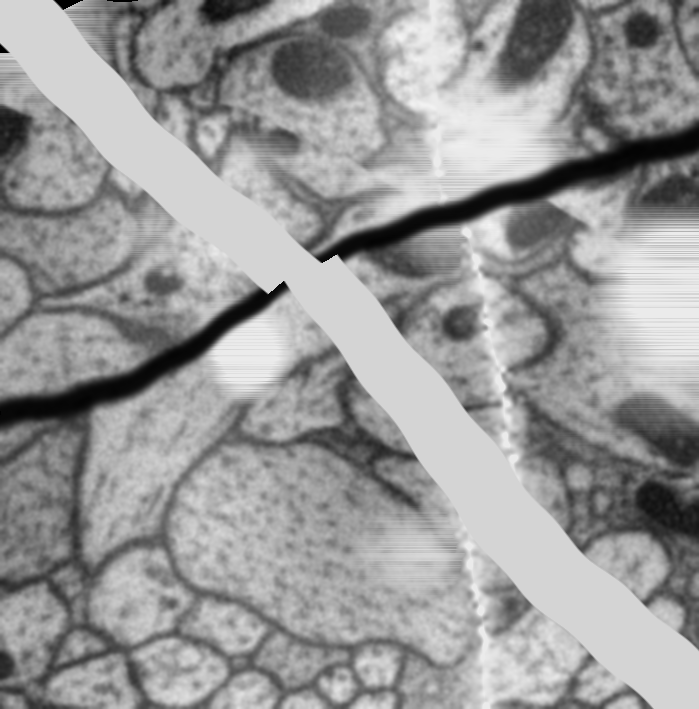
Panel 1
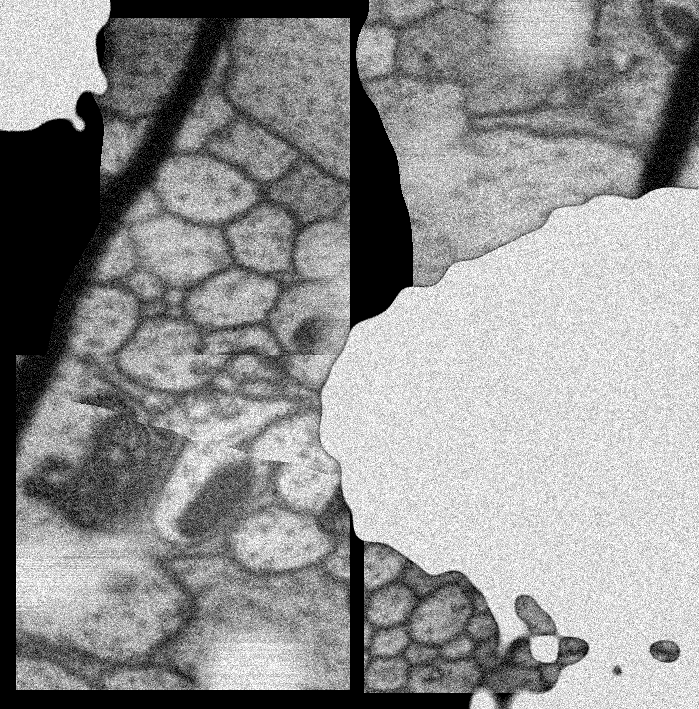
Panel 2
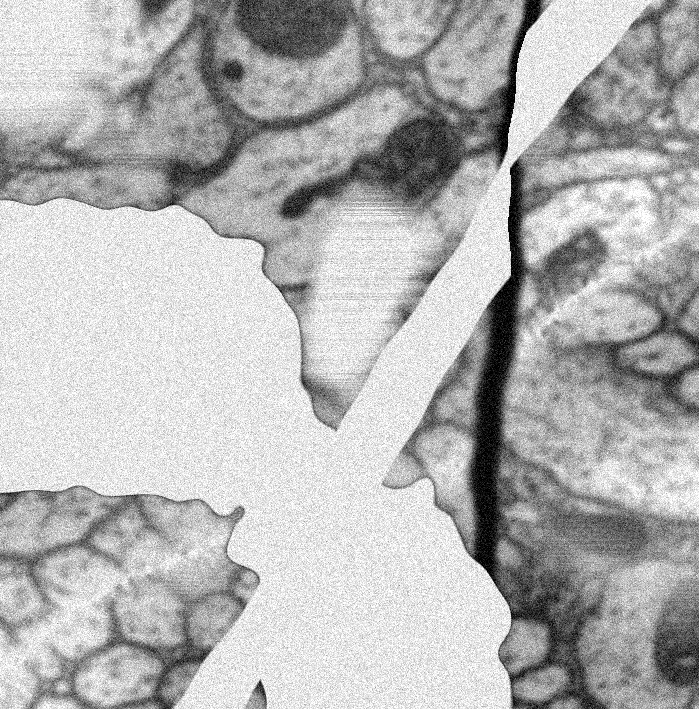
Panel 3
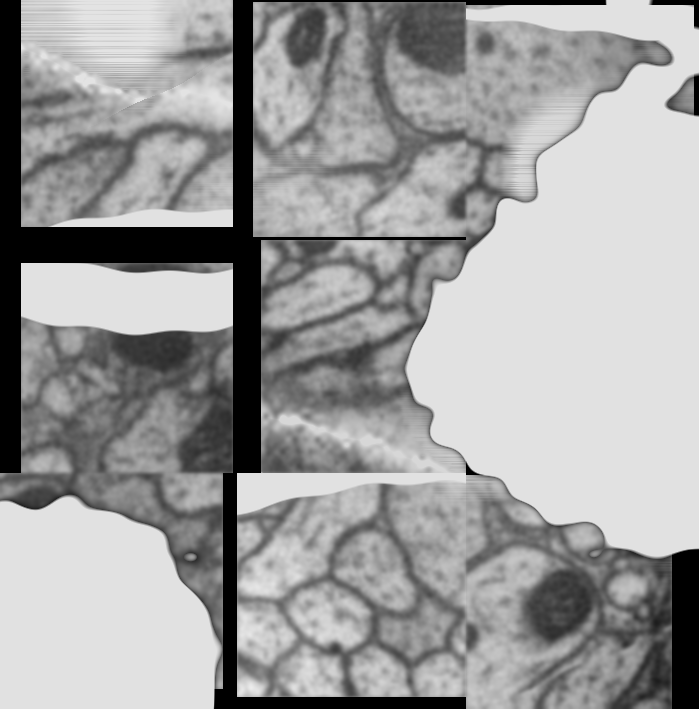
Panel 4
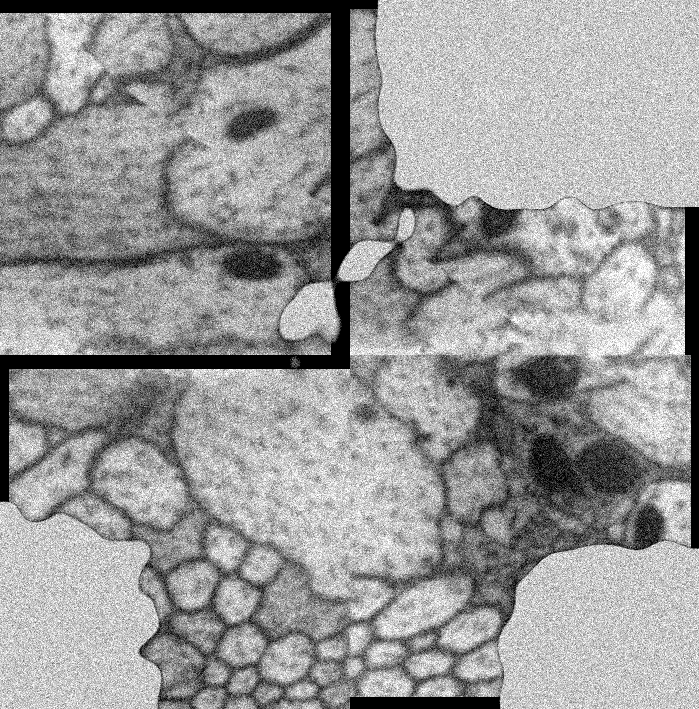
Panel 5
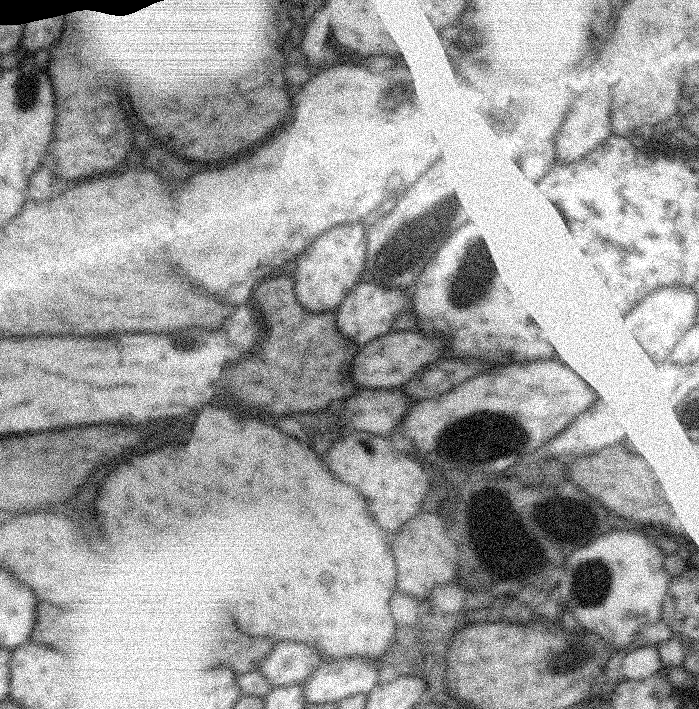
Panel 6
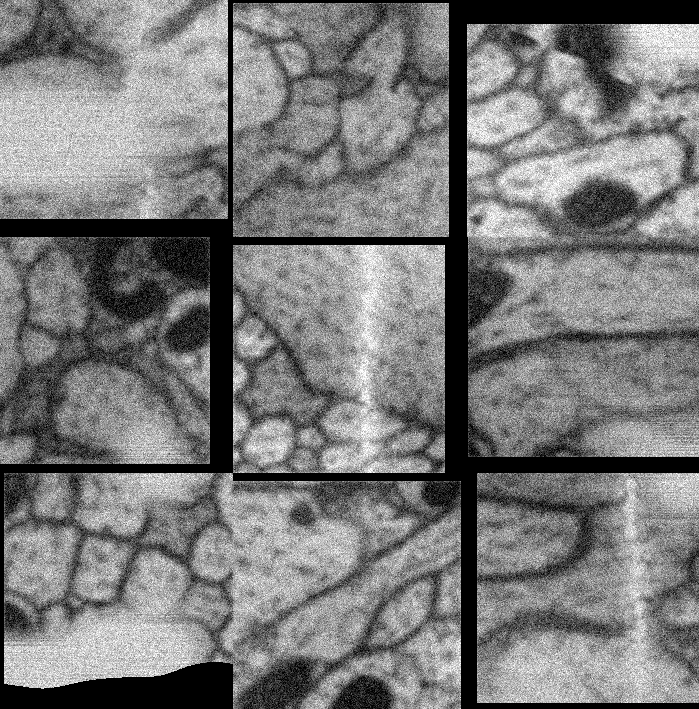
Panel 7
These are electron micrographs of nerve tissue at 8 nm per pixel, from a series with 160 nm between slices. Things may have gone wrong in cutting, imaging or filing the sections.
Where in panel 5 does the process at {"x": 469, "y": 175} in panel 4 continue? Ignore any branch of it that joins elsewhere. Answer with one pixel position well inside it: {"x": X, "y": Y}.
{"x": 224, "y": 547}

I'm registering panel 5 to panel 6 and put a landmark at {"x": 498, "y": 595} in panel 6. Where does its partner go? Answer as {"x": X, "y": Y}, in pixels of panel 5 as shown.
{"x": 553, "y": 541}

